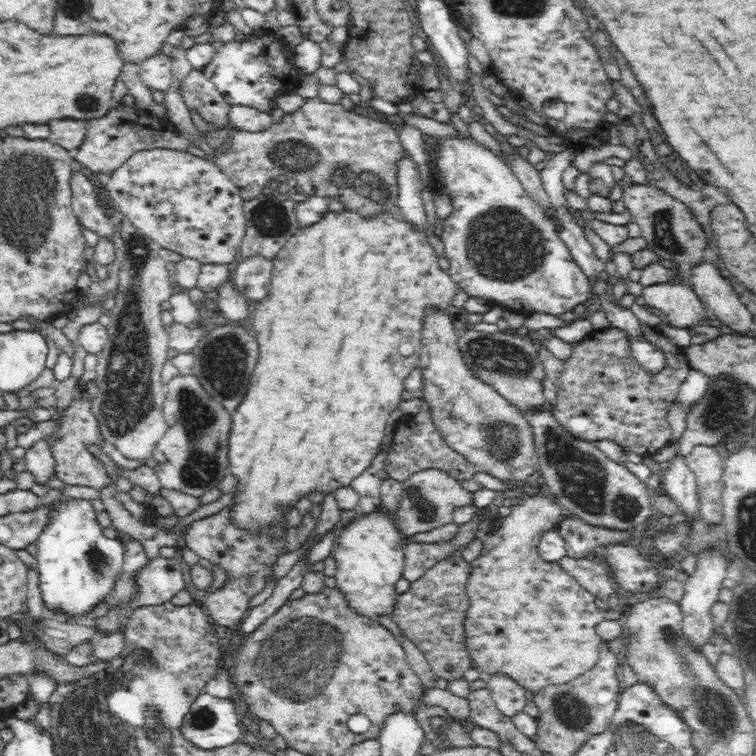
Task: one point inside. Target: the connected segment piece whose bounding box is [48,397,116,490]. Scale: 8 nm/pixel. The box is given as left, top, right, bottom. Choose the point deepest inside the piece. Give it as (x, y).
(76, 466)

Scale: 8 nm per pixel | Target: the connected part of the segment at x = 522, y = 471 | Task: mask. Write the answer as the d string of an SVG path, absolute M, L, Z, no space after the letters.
M428 305L421 318L421 343L418 367L422 368L422 398L432 411L432 420L438 431L444 435L447 444L484 473L499 479L525 482L537 472L532 429L528 426L525 414L502 398L491 386L480 382L464 364L457 345L460 333L454 330L452 318L439 307Z

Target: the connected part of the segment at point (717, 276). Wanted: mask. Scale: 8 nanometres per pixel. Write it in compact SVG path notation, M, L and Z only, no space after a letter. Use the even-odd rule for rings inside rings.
M702 260L690 266L688 271L689 282L711 317L718 318L736 332L752 331L753 315L728 281L727 273L721 266L712 266L710 262Z

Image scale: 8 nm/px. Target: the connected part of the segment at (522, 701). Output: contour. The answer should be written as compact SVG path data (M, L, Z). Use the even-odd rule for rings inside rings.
M503 674L488 677L486 686L503 716L515 720L520 716L519 713L523 713L526 708L526 694L522 686Z

